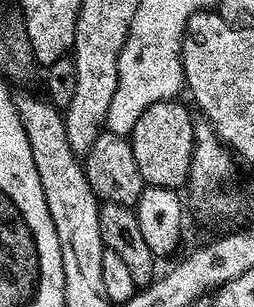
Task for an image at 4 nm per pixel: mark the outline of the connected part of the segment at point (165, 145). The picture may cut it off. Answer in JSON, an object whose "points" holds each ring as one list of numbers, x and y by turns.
{"points":[[174,98,147,106,143,114,139,114,139,122,135,122,128,137,129,145,135,154,135,163,139,165,139,174,148,187,181,190,180,188,184,189,188,185,195,116,190,105,180,104,181,102,180,99]]}

